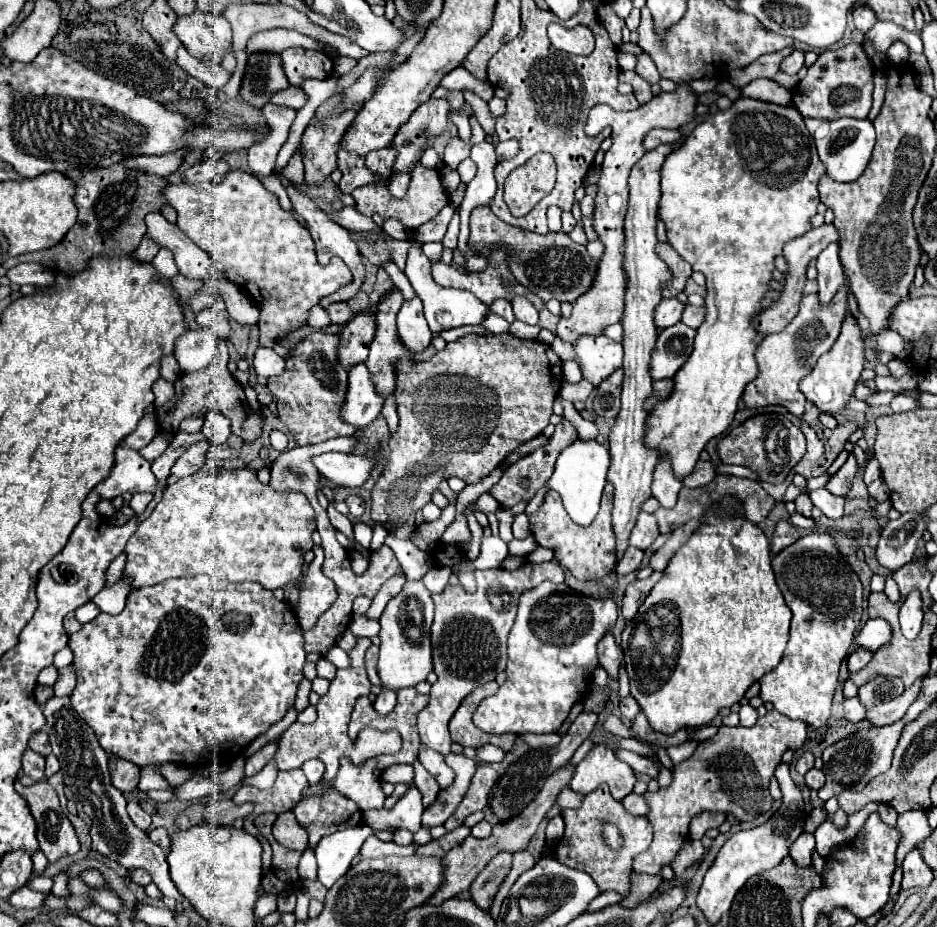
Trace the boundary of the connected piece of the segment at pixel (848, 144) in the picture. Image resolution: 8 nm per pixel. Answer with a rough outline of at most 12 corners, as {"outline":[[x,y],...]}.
{"outline":[[806,119],[826,175],[856,181],[874,149],[868,119]]}

